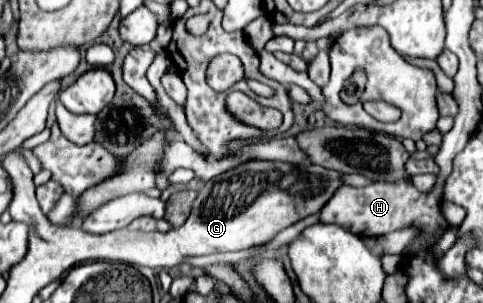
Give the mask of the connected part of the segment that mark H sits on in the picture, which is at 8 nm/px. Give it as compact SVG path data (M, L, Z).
M399 182L399 184L369 184L365 188L351 188L351 186L339 186L337 192L331 196L327 206L321 210L321 222L325 224L339 224L343 228L351 228L353 234L367 238L367 236L383 236L387 232L393 232L403 226L415 226L419 232L435 232L447 222L441 216L441 190L429 190L427 194L421 194L413 184Z

